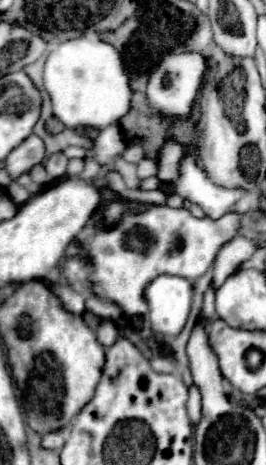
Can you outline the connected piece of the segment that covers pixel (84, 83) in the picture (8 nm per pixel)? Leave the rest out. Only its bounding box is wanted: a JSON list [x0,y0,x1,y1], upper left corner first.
[44,37,132,129]

